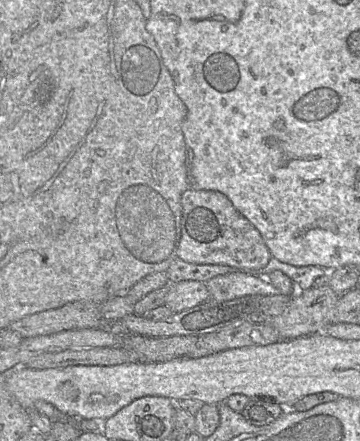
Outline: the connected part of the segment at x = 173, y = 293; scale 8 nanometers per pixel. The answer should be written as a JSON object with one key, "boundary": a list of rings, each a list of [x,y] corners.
{"boundary":[[[185,280],[179,283],[169,283],[169,291],[164,305],[173,313],[179,313],[209,299],[210,294],[205,282]]]}

